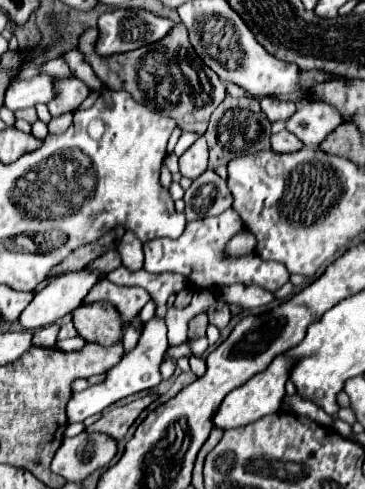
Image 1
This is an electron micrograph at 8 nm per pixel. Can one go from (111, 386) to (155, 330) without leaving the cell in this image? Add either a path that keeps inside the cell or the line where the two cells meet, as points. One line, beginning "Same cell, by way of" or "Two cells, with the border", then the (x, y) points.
Same cell, by way of (135, 358)

